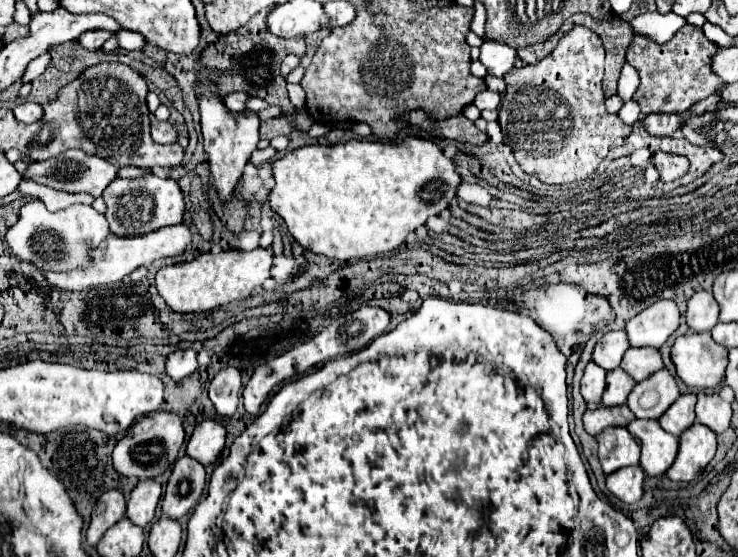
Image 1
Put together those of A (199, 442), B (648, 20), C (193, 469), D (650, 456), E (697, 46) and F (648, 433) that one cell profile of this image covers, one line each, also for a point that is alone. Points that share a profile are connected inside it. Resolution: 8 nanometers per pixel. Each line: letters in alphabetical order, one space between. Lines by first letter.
A
B
C
D F
E

